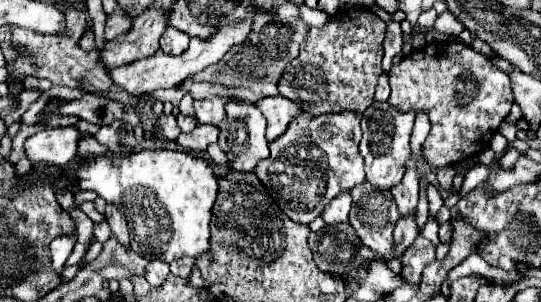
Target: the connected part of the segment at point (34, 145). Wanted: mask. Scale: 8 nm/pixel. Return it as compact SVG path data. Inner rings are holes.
M58 127L50 131L40 131L26 139L24 151L26 159L34 165L56 163L66 165L76 157L76 145L80 131L76 127Z

